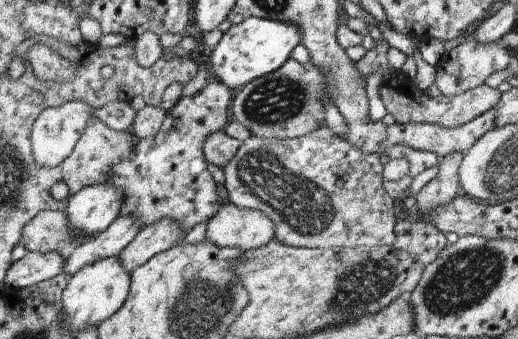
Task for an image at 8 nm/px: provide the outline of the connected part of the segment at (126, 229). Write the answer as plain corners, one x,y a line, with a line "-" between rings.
132,215
119,217
109,230
92,238
84,245
76,247
66,259
62,273
70,273
74,277
86,265
92,265
92,263
106,259
106,257
110,259
110,257
120,256
141,231
142,225
138,223
136,217
132,217

